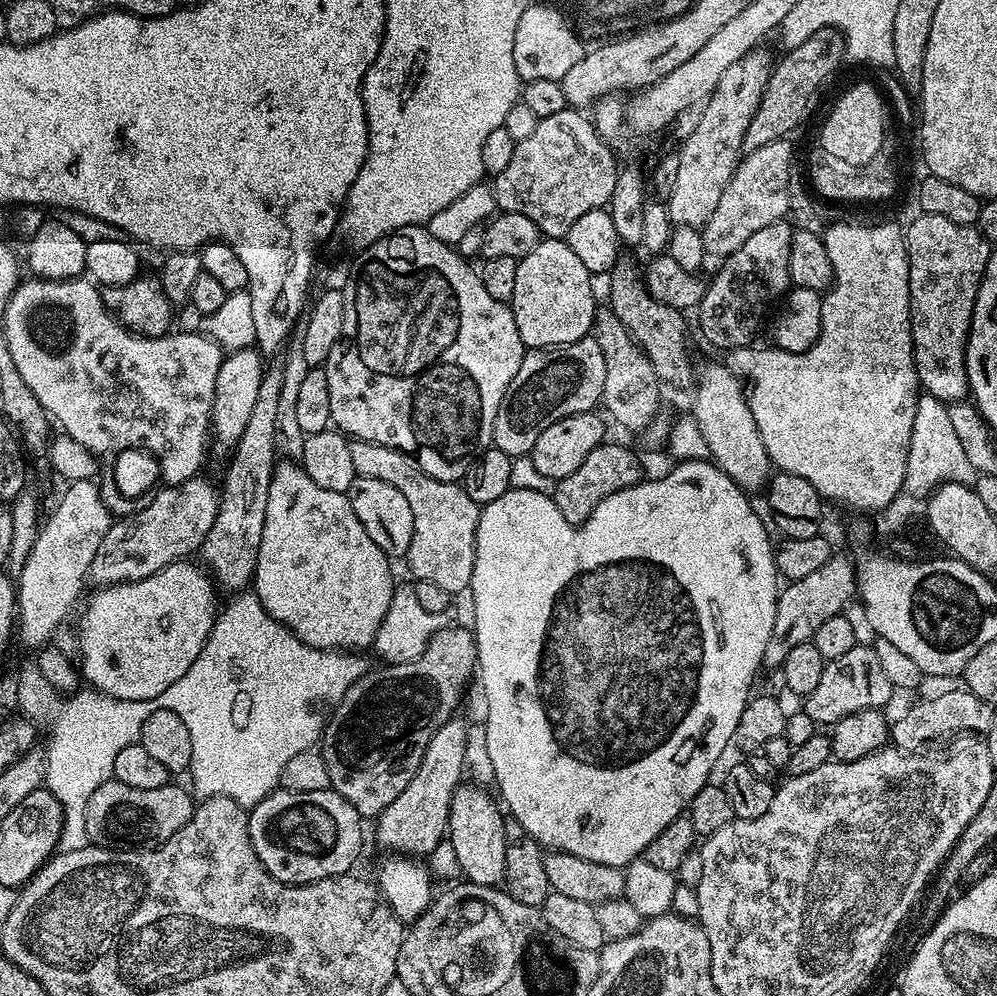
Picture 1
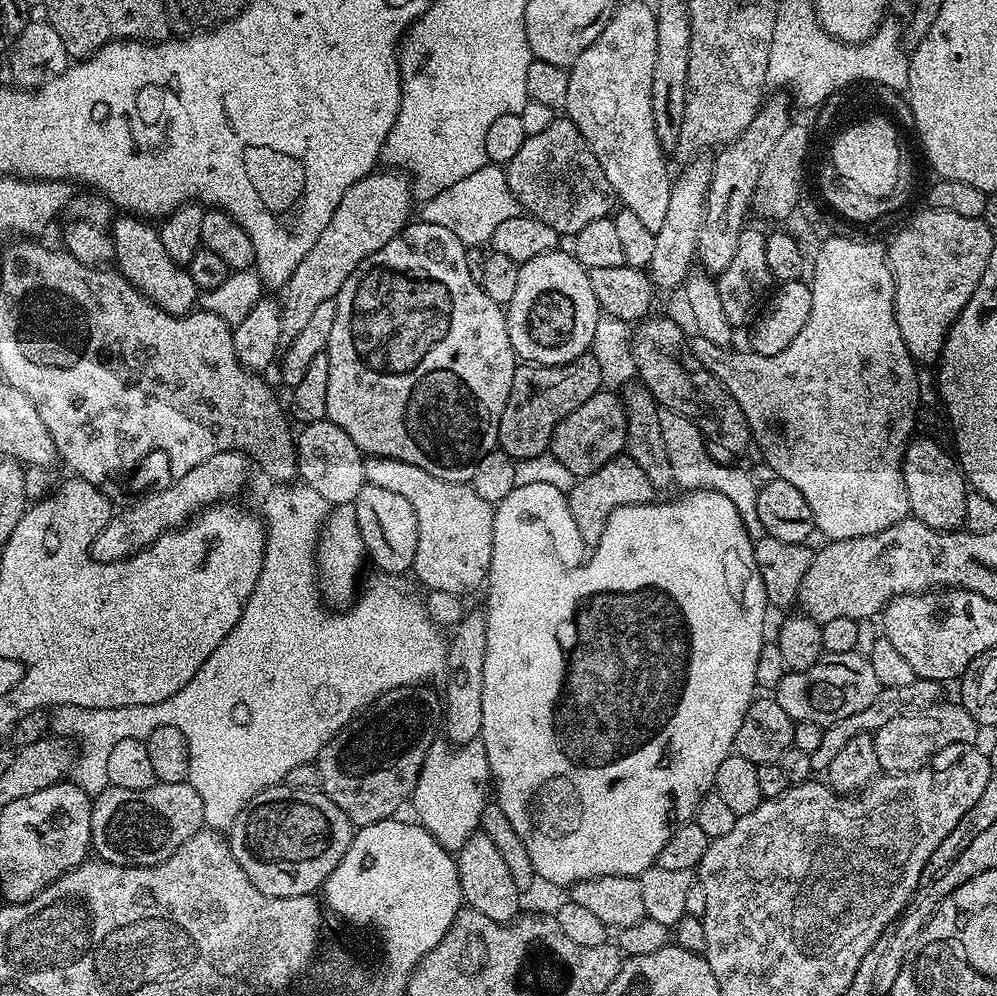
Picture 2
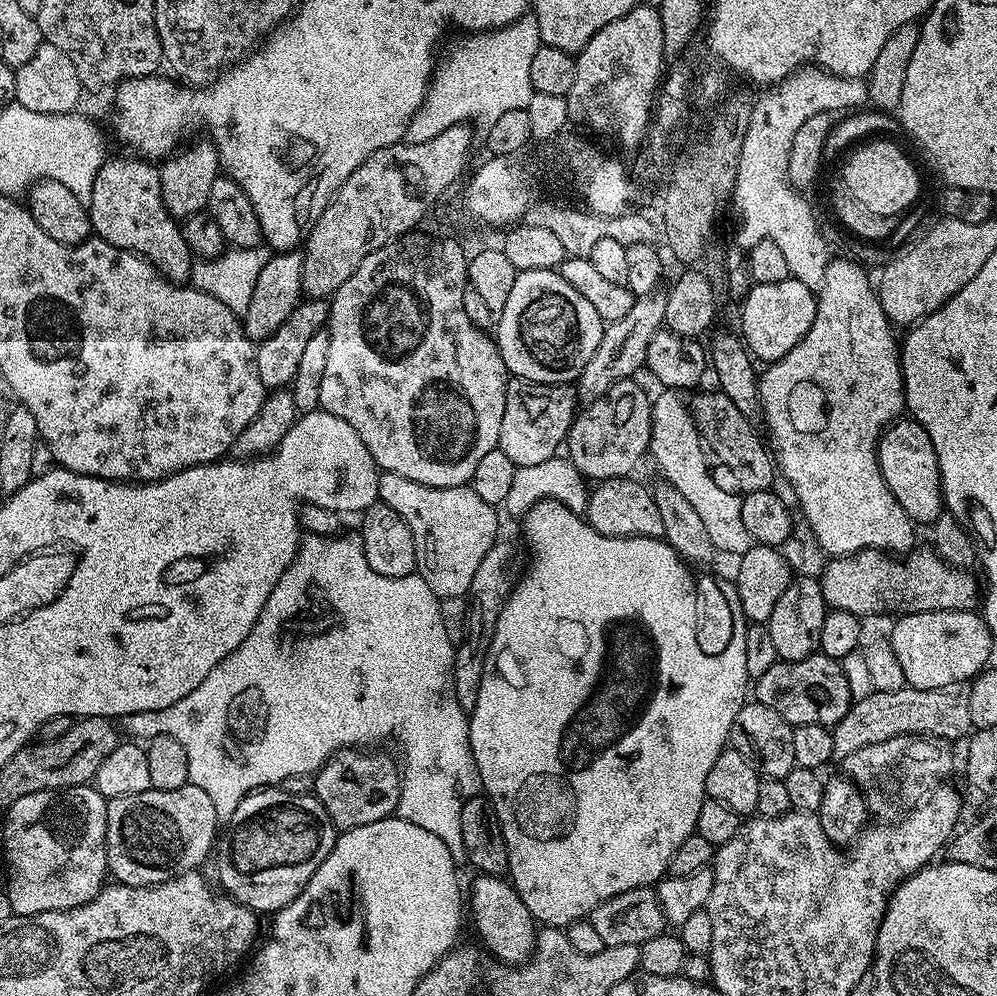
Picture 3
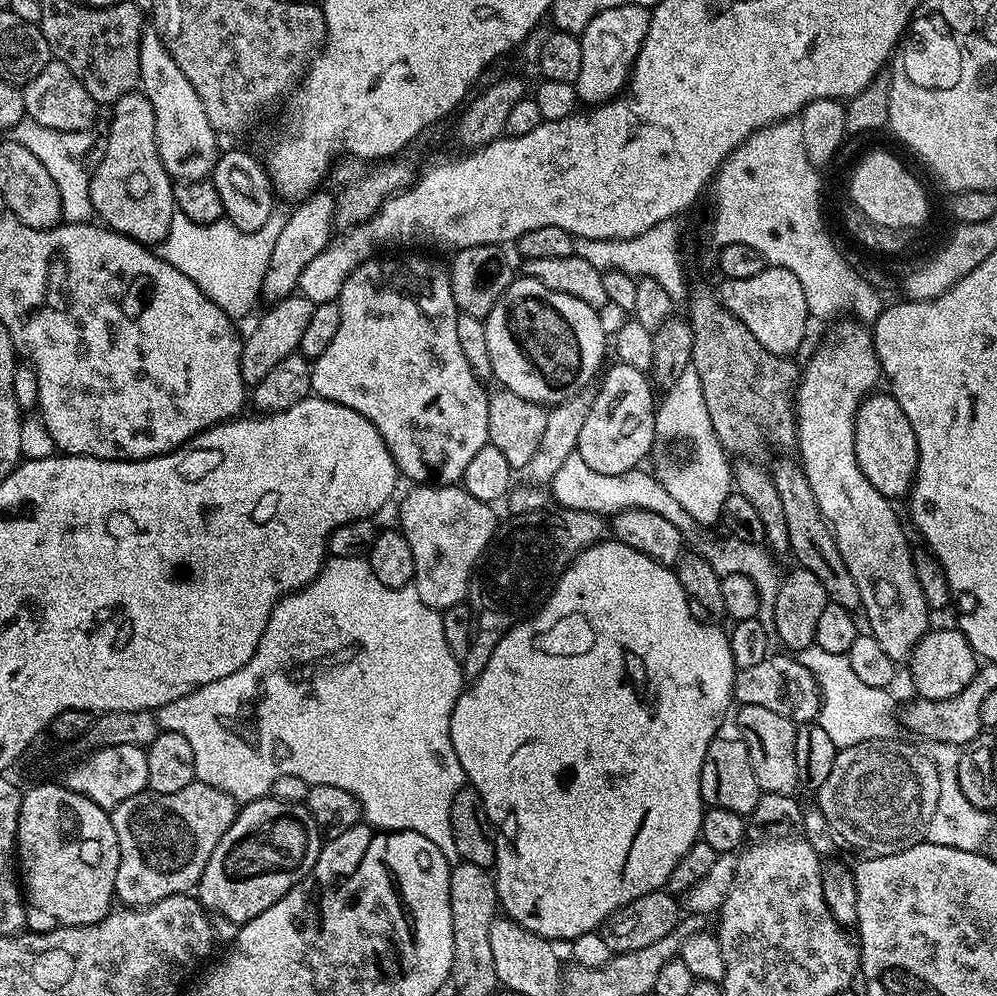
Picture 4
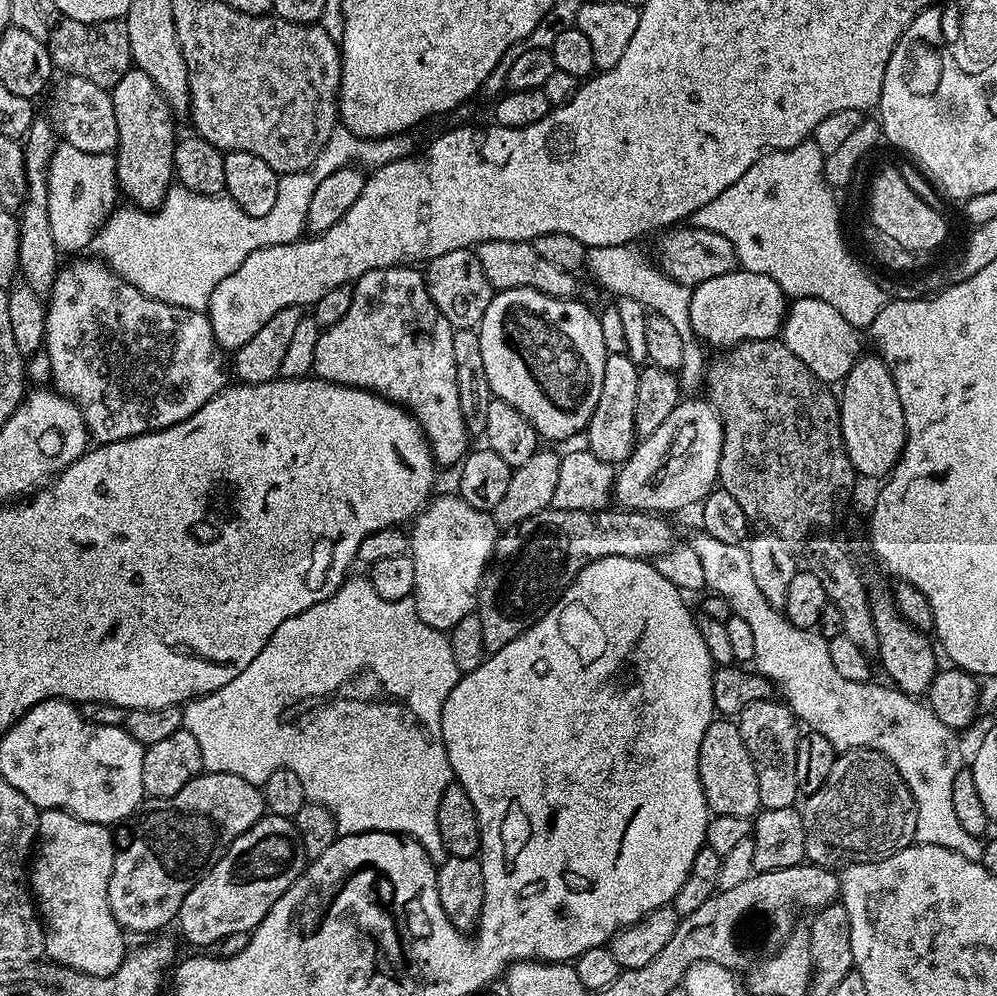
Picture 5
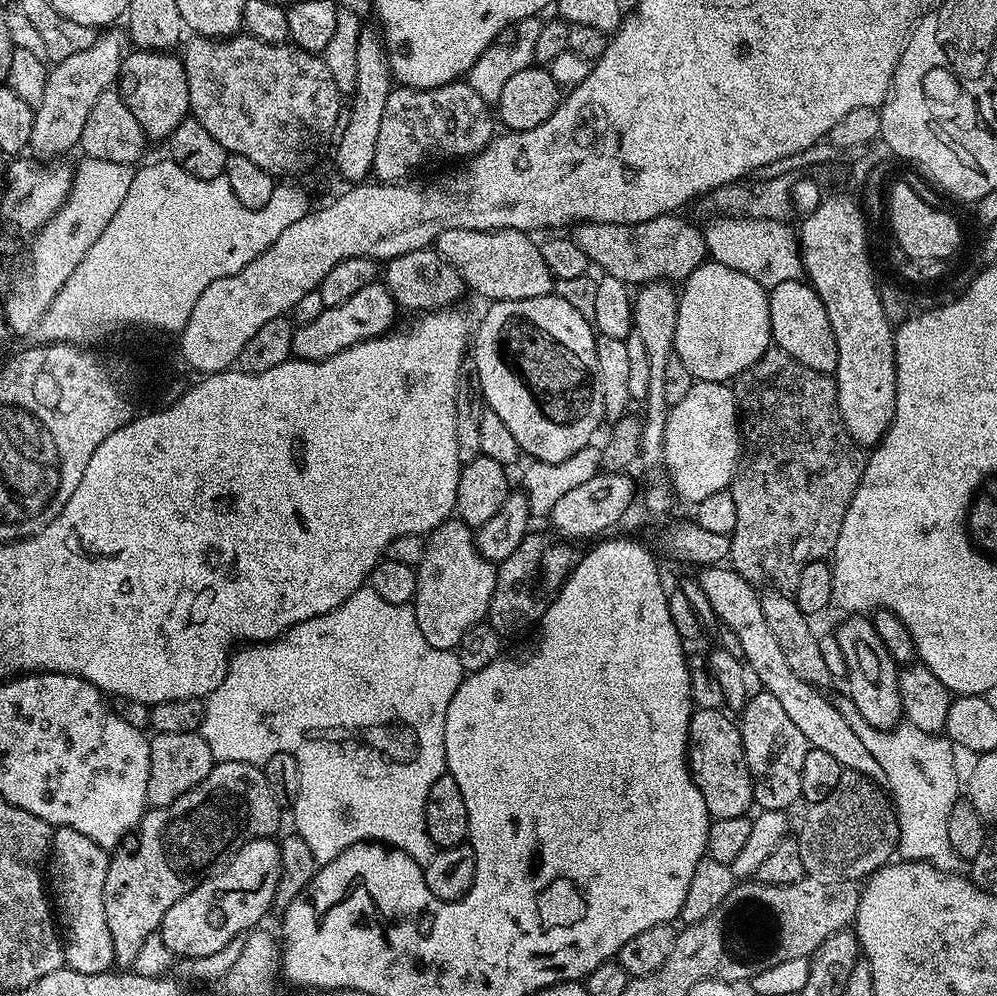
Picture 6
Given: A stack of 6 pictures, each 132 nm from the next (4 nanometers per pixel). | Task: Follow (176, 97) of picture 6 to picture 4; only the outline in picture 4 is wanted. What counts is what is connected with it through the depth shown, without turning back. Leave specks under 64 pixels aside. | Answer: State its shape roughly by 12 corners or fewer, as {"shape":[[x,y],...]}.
{"shape":[[111,105],[91,211],[139,244],[163,245],[178,209],[154,106]]}

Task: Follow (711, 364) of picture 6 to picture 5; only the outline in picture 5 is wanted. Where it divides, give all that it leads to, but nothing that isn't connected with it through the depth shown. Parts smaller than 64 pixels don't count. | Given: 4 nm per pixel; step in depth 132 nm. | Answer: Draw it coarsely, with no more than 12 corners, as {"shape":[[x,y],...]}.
{"shape":[[737,269],[700,283],[691,326],[709,347],[773,339],[788,298]]}

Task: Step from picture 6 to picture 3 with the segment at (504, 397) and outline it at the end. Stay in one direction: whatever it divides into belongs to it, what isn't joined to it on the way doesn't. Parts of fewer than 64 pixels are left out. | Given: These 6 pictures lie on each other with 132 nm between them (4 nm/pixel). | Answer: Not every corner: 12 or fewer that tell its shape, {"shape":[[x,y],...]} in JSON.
{"shape":[[557,269],[517,272],[494,324],[515,379],[579,381],[605,327]]}

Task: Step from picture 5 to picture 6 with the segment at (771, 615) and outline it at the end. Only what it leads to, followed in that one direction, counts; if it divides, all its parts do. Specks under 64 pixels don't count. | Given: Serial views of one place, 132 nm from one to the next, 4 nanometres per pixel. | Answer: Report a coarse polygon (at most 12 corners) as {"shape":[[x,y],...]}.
{"shape":[[838,707],[878,758],[900,860],[969,871],[946,822],[962,792],[951,740],[901,722],[887,732]]}

